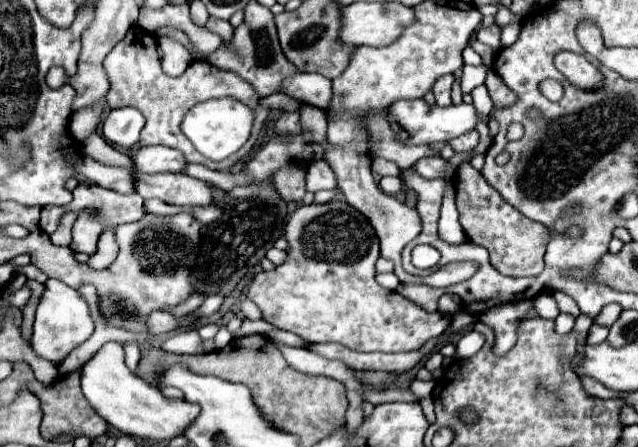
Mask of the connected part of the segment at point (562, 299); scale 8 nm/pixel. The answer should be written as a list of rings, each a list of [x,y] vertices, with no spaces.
[[[553,294],[553,298],[557,300],[557,306],[559,306],[559,310],[561,310],[561,312],[571,314],[573,318],[577,318],[577,316],[579,316],[579,308],[575,306],[575,302],[573,302],[567,294]]]

